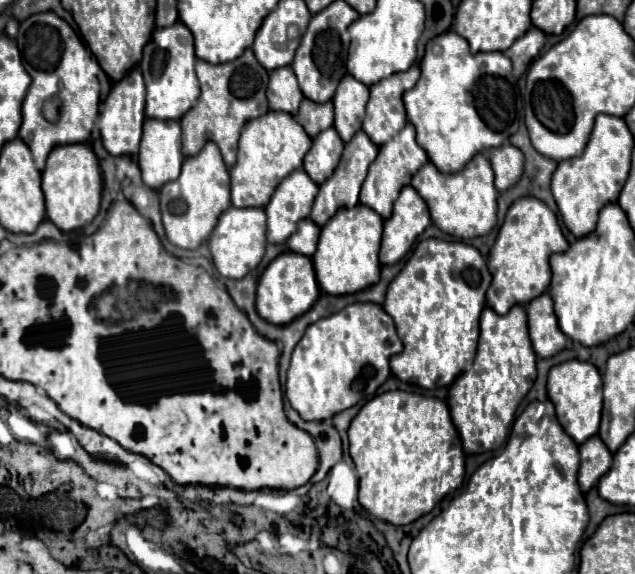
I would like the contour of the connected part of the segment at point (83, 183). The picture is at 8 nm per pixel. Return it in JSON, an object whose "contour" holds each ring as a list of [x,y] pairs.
{"contour":[[[60,144],[50,152],[42,172],[42,192],[46,198],[46,216],[62,230],[70,232],[94,220],[100,210],[102,174],[98,158],[88,144]]]}

